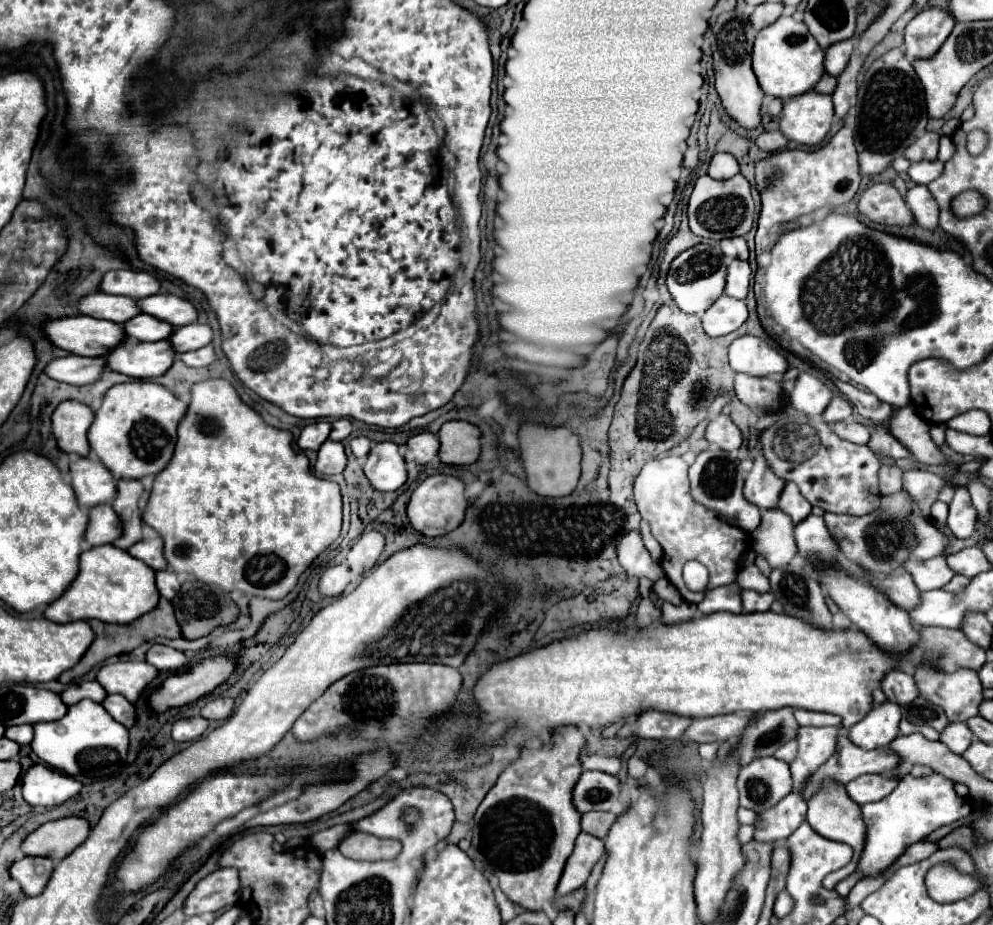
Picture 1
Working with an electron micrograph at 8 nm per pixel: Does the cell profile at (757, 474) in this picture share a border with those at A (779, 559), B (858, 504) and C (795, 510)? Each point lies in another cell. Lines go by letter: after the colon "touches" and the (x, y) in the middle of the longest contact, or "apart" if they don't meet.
A: touches (769, 509)
B: touches (771, 468)
C: touches (781, 494)

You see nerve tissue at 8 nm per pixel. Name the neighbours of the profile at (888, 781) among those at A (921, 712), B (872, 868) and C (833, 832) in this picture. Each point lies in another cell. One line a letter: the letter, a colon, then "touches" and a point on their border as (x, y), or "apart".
A: apart
B: touches (884, 796)
C: touches (851, 797)

